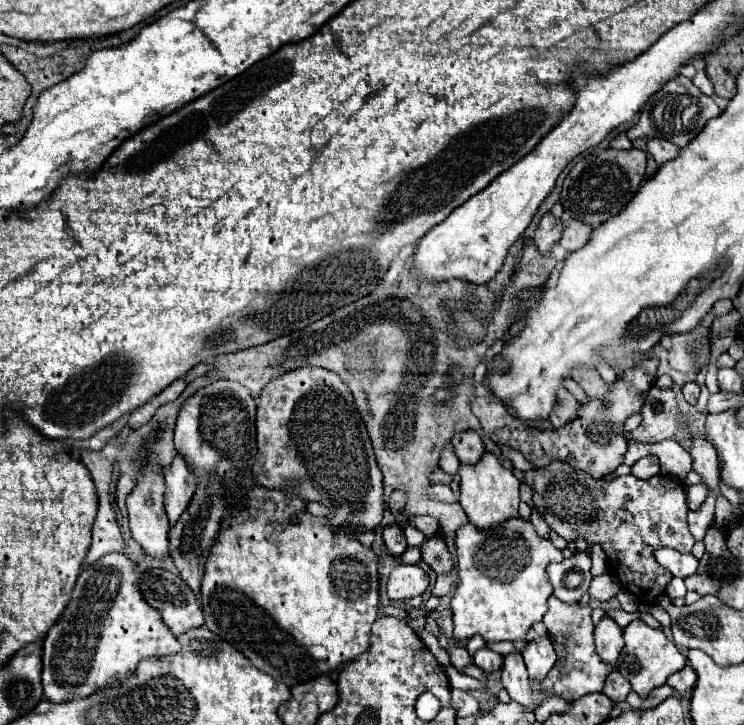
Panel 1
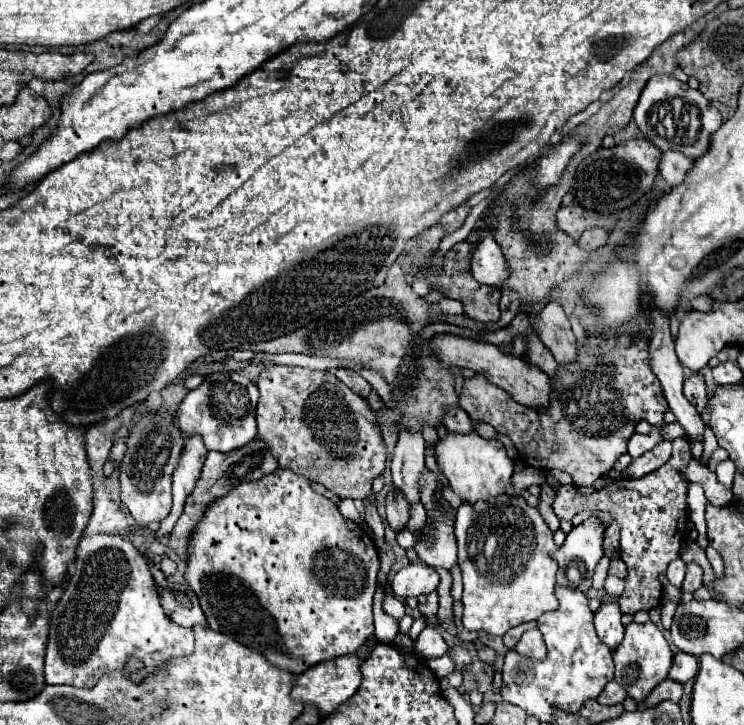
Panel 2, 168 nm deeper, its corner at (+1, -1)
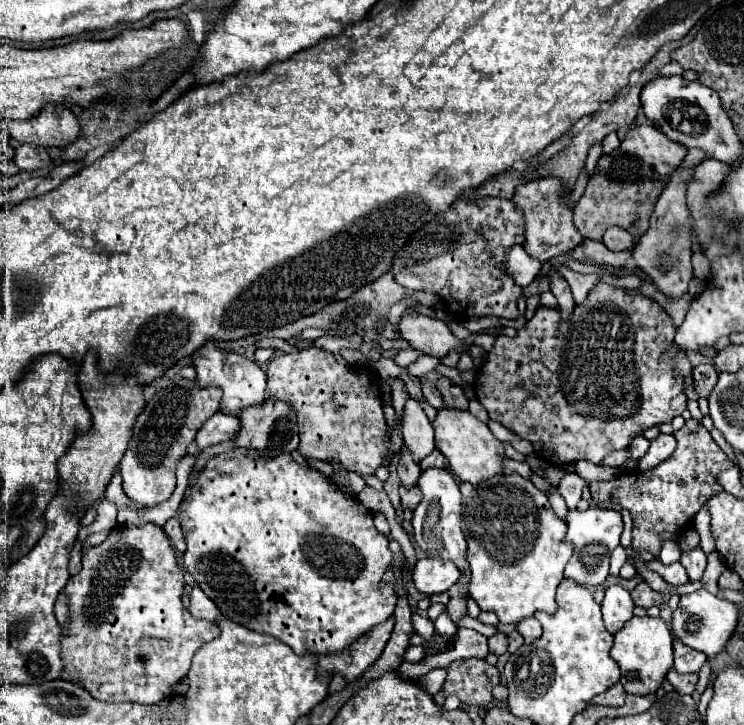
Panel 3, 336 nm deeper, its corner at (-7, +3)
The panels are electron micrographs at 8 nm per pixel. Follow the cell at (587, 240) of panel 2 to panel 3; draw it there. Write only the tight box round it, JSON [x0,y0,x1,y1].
[603,226,635,250]

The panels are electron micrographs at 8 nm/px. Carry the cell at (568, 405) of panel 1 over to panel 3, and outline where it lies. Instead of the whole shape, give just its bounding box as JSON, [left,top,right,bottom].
[399,312,463,358]

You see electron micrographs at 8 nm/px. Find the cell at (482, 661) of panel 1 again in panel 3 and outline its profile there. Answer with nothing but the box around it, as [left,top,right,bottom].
[489,632,507,656]

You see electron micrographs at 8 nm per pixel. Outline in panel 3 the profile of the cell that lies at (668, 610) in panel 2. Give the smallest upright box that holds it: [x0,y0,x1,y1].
[673,640,707,672]

